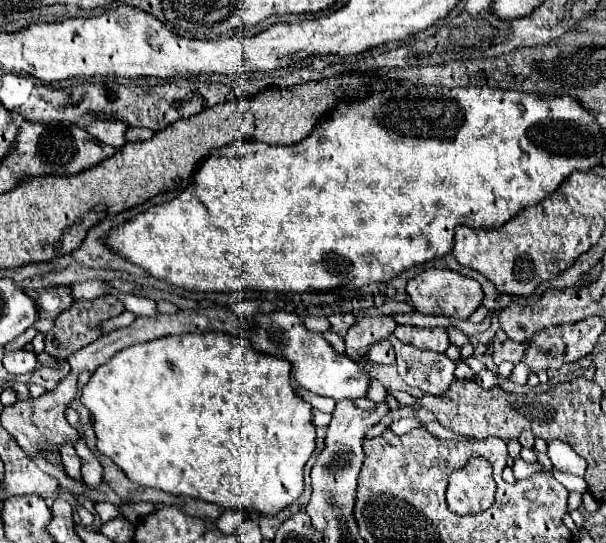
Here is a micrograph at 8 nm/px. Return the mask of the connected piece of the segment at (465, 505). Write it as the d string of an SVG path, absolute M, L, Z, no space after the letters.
M465 466L455 470L449 478L447 506L455 514L475 514L487 510L493 502L495 482L465 480Z

